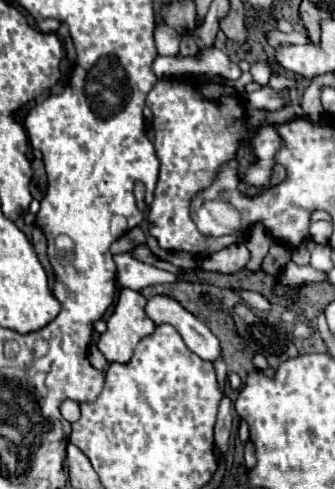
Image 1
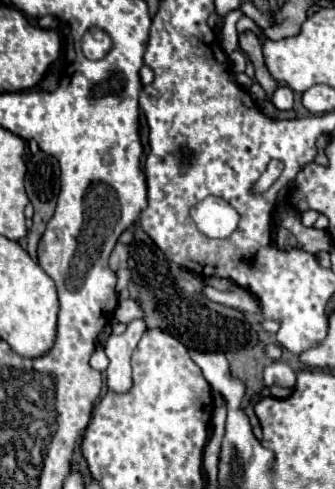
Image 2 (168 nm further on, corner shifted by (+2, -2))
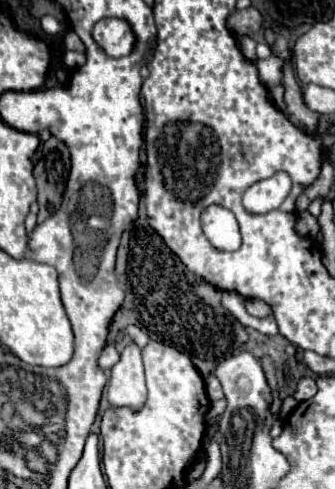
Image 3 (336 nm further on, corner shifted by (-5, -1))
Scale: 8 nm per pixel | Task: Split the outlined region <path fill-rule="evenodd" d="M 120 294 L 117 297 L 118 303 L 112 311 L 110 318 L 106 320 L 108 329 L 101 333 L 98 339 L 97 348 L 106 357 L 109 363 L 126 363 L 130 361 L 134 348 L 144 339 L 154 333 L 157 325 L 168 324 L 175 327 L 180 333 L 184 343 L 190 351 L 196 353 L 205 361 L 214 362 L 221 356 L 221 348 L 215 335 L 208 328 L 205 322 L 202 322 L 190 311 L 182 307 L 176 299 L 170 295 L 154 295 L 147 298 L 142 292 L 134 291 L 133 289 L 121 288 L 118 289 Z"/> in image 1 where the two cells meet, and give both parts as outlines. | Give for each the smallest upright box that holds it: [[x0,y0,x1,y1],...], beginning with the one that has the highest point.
[[97,288,156,363],[146,295,221,362]]

